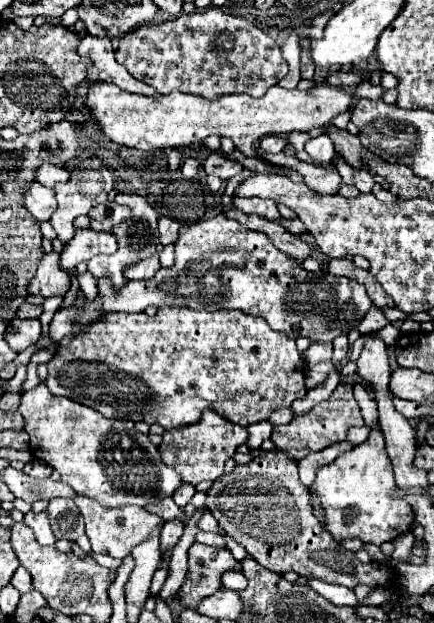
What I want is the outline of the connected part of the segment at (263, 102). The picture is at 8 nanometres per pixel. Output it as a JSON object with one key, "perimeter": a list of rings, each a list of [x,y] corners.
{"perimeter":[[[95,81],[89,89],[87,99],[87,107],[91,109],[95,121],[103,127],[103,133],[119,145],[137,147],[145,141],[155,149],[189,147],[193,143],[203,143],[209,135],[217,135],[233,139],[235,147],[247,157],[259,157],[255,149],[259,137],[323,127],[335,115],[349,109],[351,103],[353,93],[349,89],[335,89],[327,83],[317,83],[307,91],[283,89],[279,85],[273,85],[259,99],[245,93],[205,99],[199,95],[185,95],[175,91],[165,95],[161,101],[153,101],[143,95],[127,93],[113,83]]]}

